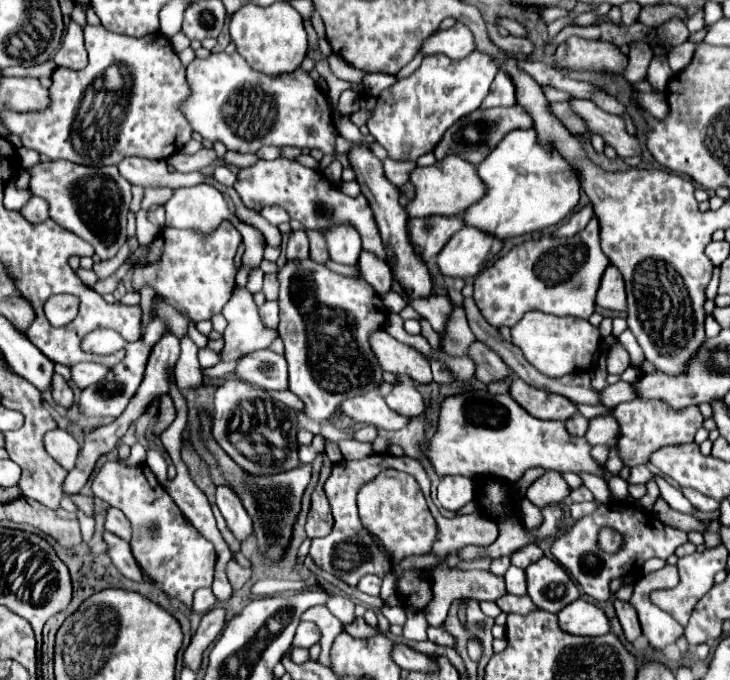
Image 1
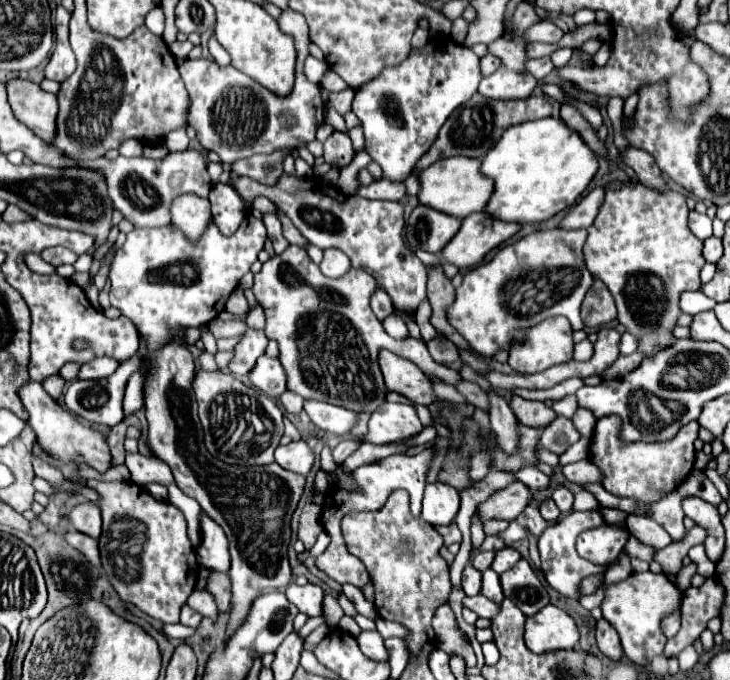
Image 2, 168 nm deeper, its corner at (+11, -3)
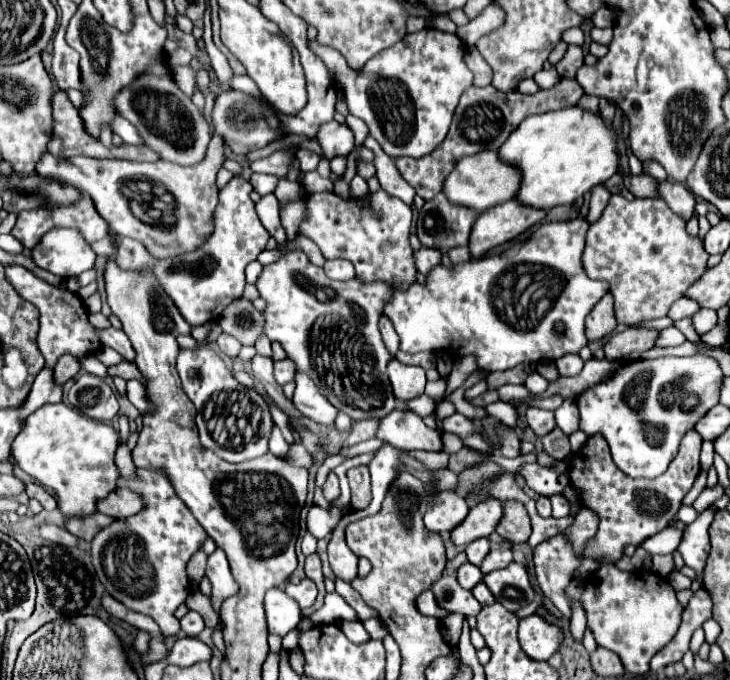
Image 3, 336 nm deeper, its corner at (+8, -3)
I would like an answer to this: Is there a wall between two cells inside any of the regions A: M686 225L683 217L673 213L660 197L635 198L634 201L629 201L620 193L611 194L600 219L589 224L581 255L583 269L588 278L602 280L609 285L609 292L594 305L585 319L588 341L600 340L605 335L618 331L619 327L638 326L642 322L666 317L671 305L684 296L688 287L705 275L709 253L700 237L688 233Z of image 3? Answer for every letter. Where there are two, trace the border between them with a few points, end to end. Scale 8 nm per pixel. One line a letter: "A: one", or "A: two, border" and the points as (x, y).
A: two, border (608, 292), (613, 297), (613, 313), (618, 327)

